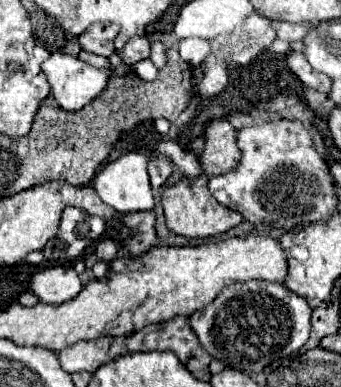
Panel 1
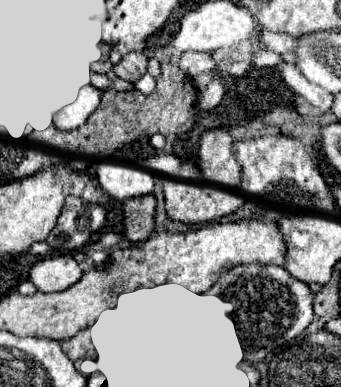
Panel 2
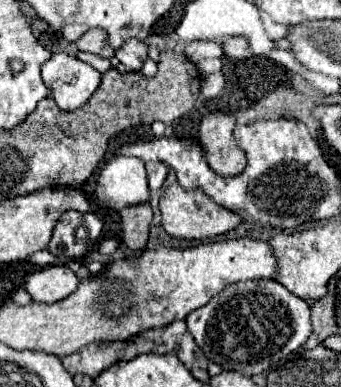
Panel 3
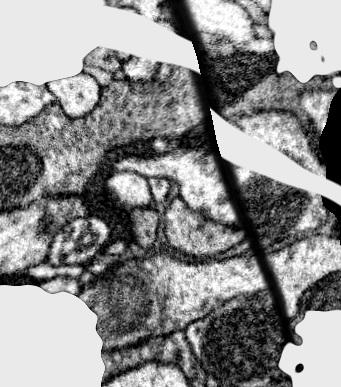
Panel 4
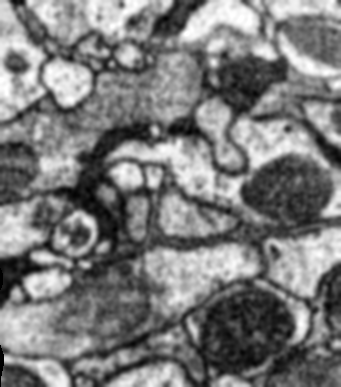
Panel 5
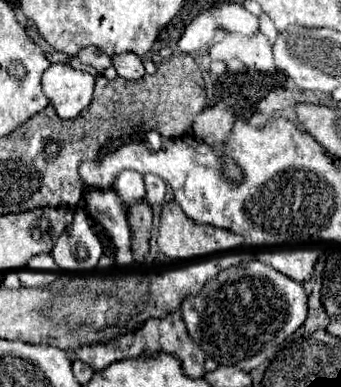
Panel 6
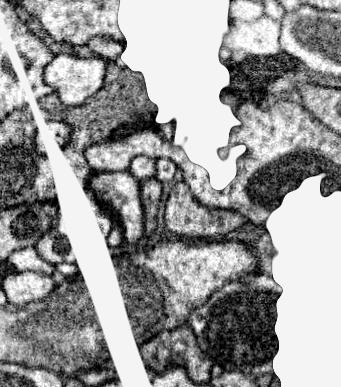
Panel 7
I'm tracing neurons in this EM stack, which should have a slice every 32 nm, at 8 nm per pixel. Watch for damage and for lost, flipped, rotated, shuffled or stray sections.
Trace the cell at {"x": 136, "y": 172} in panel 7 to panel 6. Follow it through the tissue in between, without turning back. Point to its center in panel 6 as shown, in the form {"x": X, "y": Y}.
{"x": 130, "y": 187}

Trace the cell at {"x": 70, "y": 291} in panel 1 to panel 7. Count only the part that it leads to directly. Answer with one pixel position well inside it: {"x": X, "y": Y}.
{"x": 25, "y": 287}

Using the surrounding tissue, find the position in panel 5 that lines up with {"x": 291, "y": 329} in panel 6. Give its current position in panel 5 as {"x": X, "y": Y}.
{"x": 293, "y": 343}

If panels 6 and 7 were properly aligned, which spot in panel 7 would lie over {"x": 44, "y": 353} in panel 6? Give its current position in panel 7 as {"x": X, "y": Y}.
{"x": 38, "y": 372}

